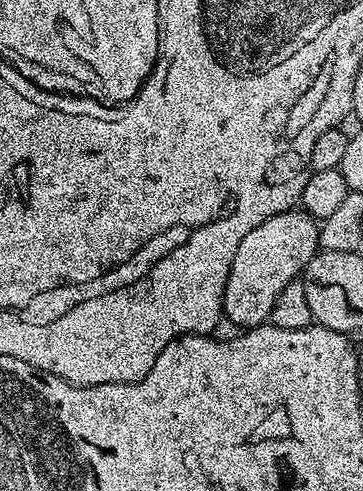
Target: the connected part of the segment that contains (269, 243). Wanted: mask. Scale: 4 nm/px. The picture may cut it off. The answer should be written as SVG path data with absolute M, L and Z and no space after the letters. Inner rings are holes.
M304 210L275 214L275 218L267 218L267 222L255 226L255 230L239 242L239 250L235 250L235 262L231 262L231 274L227 274L224 319L238 324L241 330L266 323L279 290L304 273L311 258L317 255L320 243L318 221Z

